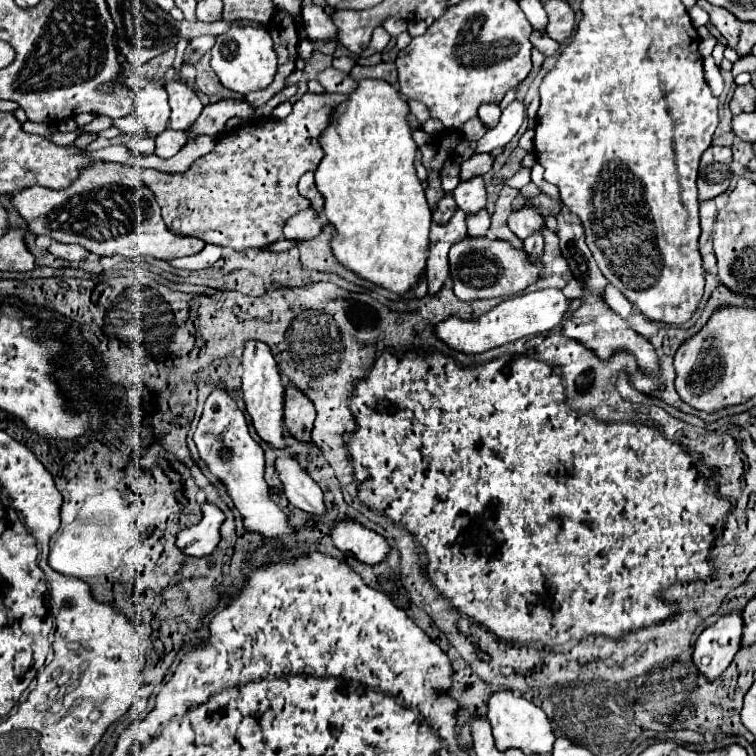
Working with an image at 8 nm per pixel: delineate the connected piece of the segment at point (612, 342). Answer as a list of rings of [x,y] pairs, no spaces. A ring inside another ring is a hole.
[[[563,207],[563,211],[557,217],[557,227],[559,227],[559,245],[561,245],[561,253],[569,263],[569,269],[573,273],[573,277],[577,279],[583,295],[581,301],[583,305],[579,309],[575,309],[571,313],[571,317],[563,323],[561,333],[567,339],[575,339],[581,341],[587,349],[593,349],[593,353],[597,353],[597,357],[601,357],[601,361],[609,361],[613,357],[613,353],[617,351],[629,351],[631,355],[635,355],[637,359],[637,367],[645,373],[657,373],[659,371],[659,359],[655,353],[655,347],[641,337],[637,331],[633,331],[619,315],[615,315],[605,299],[603,299],[603,291],[607,287],[609,281],[605,281],[603,273],[599,271],[597,263],[593,261],[593,255],[589,251],[589,247],[585,245],[585,235],[583,235],[583,225],[579,221],[579,217],[575,213],[571,213],[567,207]]]

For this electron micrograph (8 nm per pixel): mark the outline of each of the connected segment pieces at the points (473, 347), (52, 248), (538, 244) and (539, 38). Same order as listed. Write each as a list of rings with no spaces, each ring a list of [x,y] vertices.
[[[543,289],[543,291],[523,293],[523,295],[505,299],[499,305],[495,305],[495,309],[487,311],[485,315],[481,315],[477,319],[449,317],[449,319],[437,323],[433,333],[449,349],[453,349],[457,353],[465,353],[465,355],[477,355],[477,353],[485,353],[489,349],[501,347],[505,343],[517,341],[521,337],[553,329],[563,319],[567,309],[569,309],[569,299],[559,289]]]
[[[51,243],[47,247],[47,251],[59,259],[67,259],[67,261],[81,261],[85,259],[87,251],[81,245],[63,245],[63,243]]]
[[[535,233],[529,239],[525,239],[523,241],[523,251],[527,253],[527,257],[529,257],[531,263],[541,261],[541,255],[543,255],[543,237],[539,233]]]
[[[533,31],[533,35],[531,35],[531,43],[533,43],[543,55],[553,55],[553,53],[559,49],[559,43],[557,43],[557,41],[549,39],[547,35],[539,35],[537,31]]]

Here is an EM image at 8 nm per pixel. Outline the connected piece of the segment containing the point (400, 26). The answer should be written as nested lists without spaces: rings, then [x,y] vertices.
[[[390,17],[385,20],[382,26],[384,27],[384,29],[386,29],[387,33],[391,35],[391,37],[397,37],[399,33],[403,33],[407,30],[408,23],[405,20]]]

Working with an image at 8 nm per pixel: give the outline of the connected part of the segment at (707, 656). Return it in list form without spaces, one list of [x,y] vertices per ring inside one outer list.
[[[731,613],[721,617],[715,625],[707,627],[695,641],[693,663],[709,683],[715,681],[731,665],[735,653],[739,651],[741,629],[741,615]]]

